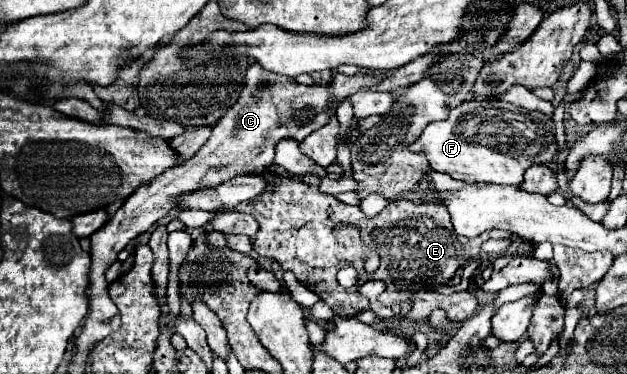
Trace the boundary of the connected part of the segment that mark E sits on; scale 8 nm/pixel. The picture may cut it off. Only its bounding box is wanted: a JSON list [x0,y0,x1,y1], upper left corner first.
[235,172,489,322]

